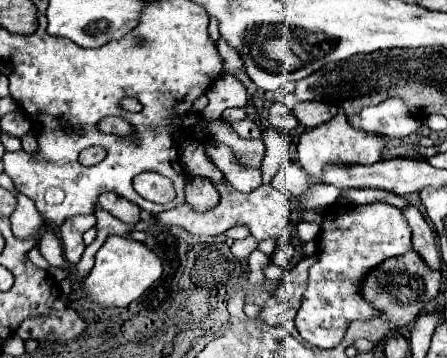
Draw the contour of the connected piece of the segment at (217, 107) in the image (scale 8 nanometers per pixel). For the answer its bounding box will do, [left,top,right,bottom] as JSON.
[202,75,247,119]

